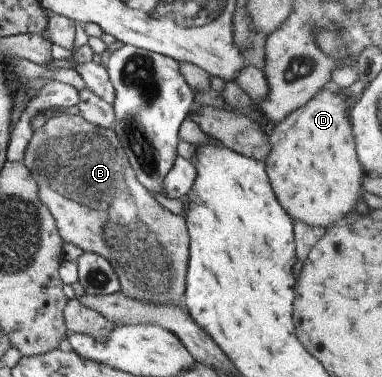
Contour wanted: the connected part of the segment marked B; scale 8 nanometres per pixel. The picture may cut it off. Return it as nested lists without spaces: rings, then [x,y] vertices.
[[[65,112],[60,113],[59,116],[46,119],[42,127],[31,134],[23,154],[22,162],[37,182],[38,198],[40,202],[43,202],[47,206],[55,222],[58,234],[64,243],[70,243],[83,250],[83,252],[88,251],[107,260],[117,276],[119,291],[126,298],[142,301],[143,303],[151,303],[152,305],[166,304],[173,305],[174,307],[182,306],[189,243],[185,217],[182,214],[172,214],[166,208],[159,205],[151,194],[137,181],[113,129],[103,129],[102,127],[94,126],[86,122],[80,115],[68,115]]]

